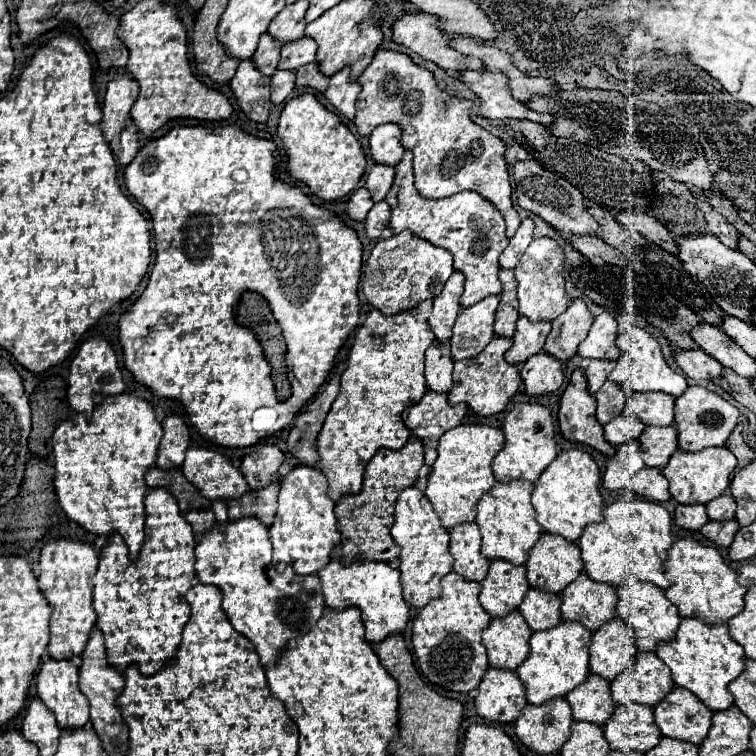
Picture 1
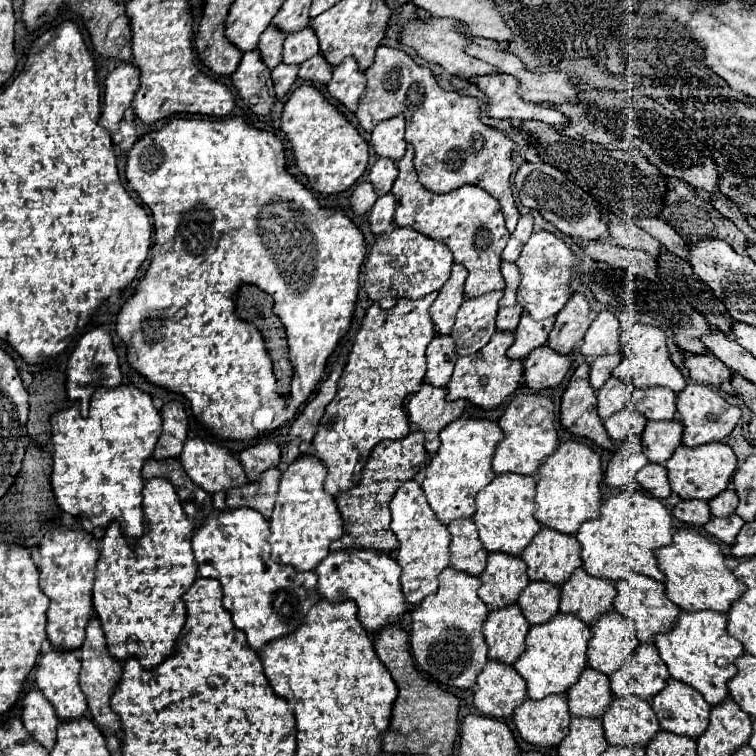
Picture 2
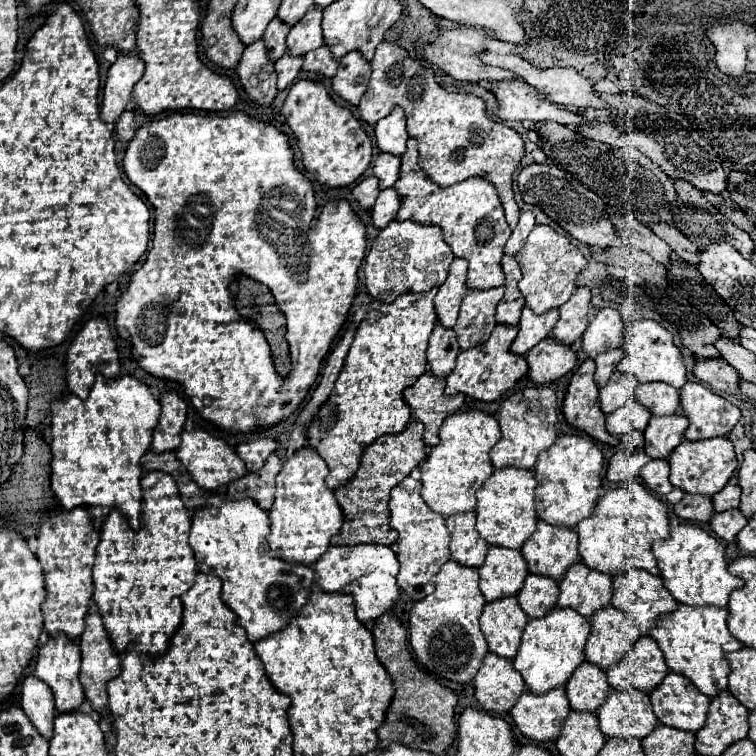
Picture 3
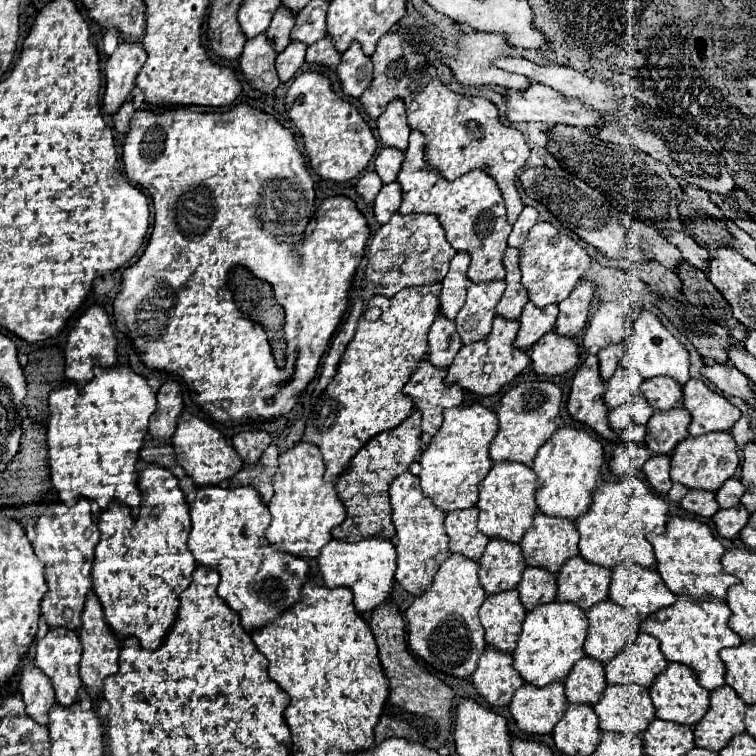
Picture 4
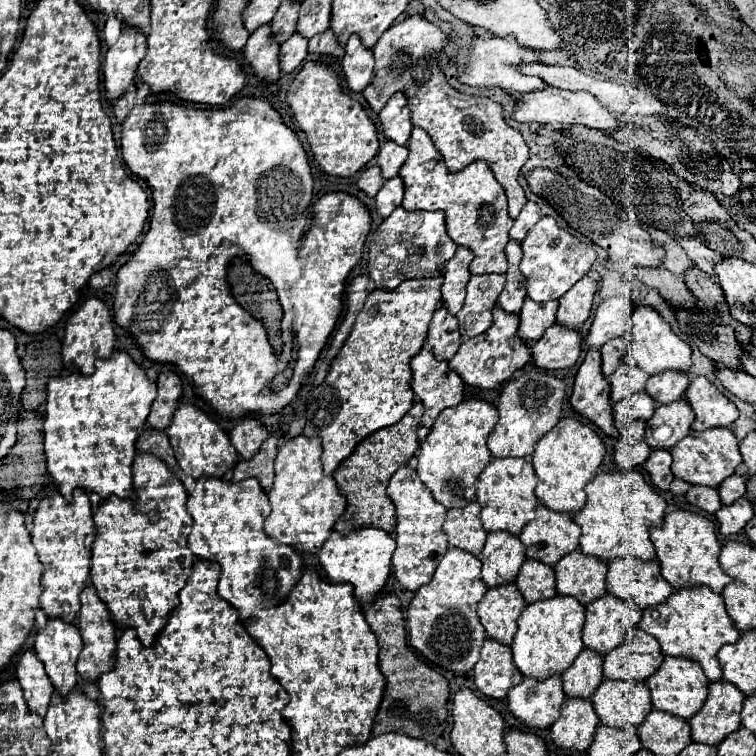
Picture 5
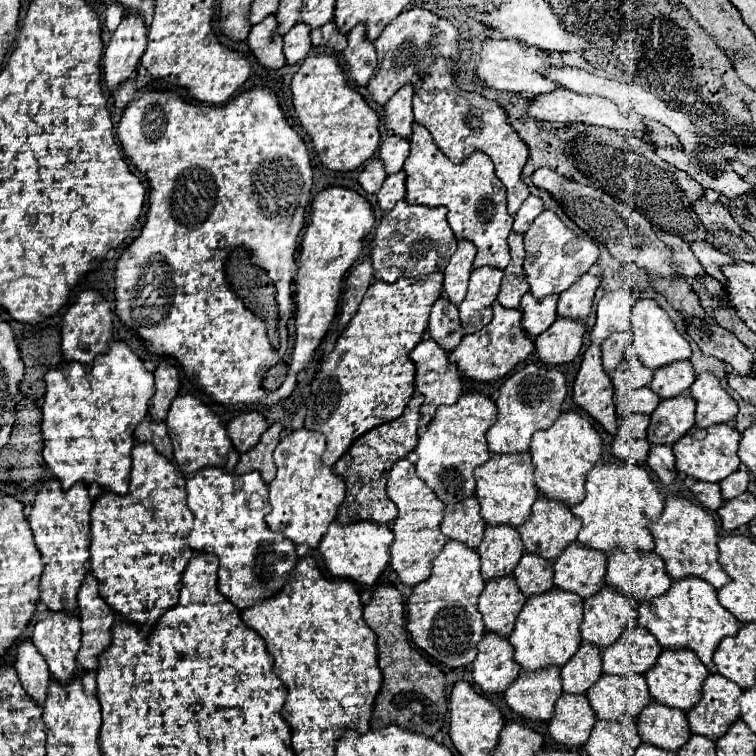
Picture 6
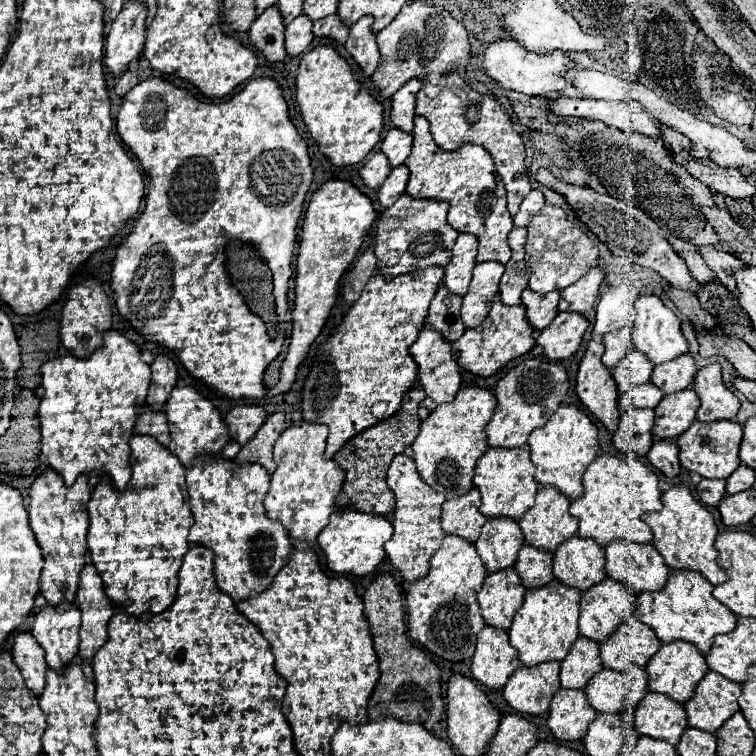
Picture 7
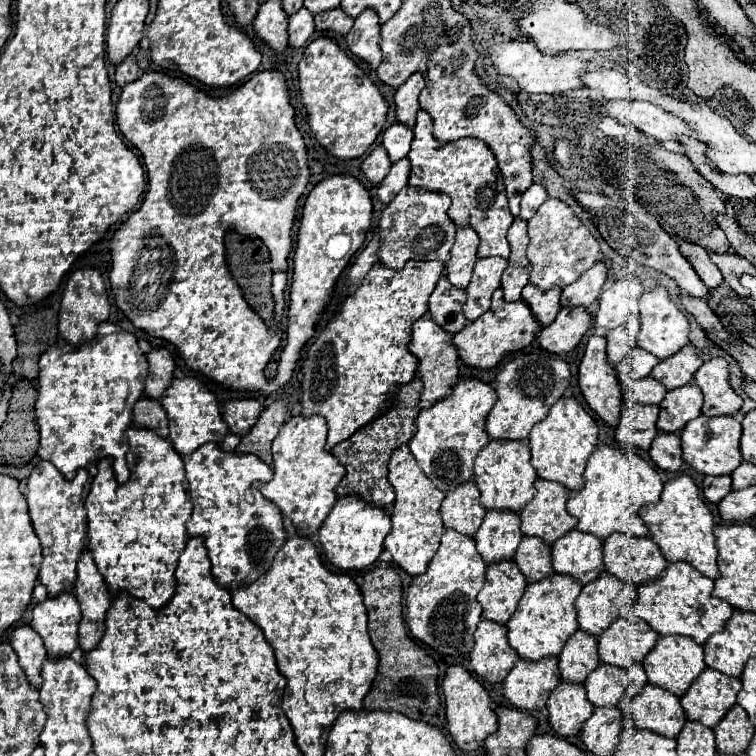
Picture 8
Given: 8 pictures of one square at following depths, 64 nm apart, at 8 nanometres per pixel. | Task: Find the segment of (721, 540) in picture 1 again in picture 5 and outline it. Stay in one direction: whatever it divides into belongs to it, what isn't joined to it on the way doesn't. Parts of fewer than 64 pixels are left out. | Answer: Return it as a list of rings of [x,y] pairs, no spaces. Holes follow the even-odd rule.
[[[740,498],[732,506],[722,506],[714,516],[718,520],[720,534],[732,536],[732,534],[740,532],[746,526],[746,522],[754,516],[754,506],[750,500]]]

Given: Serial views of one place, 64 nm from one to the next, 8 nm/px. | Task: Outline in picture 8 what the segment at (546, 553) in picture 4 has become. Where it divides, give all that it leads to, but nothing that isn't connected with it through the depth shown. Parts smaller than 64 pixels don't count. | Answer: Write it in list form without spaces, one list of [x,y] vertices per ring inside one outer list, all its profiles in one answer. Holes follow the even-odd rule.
[[[536,480],[536,496],[520,512],[524,536],[536,536],[546,544],[554,544],[566,532],[576,528],[574,516],[566,510],[568,490],[550,480]]]

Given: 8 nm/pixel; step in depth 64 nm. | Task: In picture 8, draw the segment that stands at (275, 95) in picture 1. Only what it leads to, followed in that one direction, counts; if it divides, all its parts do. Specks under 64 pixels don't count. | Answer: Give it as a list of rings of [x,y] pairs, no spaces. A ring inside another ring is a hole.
[[[300,8],[294,16],[290,16],[290,24],[288,24],[290,48],[302,48],[312,34],[314,34],[314,16],[310,16],[306,8]]]

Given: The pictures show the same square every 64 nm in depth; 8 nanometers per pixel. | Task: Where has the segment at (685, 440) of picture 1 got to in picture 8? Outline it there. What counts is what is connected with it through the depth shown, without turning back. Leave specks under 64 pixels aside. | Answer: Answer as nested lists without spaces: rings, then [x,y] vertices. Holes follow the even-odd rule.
[[[710,358],[694,374],[694,382],[704,394],[702,416],[732,416],[740,410],[742,398],[728,384],[728,364],[724,358]]]

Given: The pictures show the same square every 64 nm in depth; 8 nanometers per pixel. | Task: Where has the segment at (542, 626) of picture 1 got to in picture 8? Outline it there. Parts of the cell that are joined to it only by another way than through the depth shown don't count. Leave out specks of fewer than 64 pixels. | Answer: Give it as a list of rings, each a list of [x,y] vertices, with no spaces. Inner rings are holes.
[[[528,536],[522,538],[522,542],[516,550],[514,562],[518,564],[520,572],[526,576],[528,582],[544,580],[554,574],[550,546],[542,540],[536,540],[536,538],[528,538]]]

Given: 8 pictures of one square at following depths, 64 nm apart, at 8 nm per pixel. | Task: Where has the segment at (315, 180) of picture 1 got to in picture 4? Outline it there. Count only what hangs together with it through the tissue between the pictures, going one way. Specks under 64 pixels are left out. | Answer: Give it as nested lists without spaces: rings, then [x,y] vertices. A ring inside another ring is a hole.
[[[304,72],[302,76],[294,78],[284,104],[290,120],[304,140],[308,162],[320,178],[348,182],[366,170],[376,152],[376,138],[372,136],[372,130],[362,120],[358,110],[336,96],[326,76],[318,72]]]

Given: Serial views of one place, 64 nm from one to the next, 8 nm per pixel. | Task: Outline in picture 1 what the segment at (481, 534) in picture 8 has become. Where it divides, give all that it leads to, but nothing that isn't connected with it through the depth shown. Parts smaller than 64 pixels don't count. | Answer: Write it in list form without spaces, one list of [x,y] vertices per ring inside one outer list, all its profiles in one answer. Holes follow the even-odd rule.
[[[494,560],[488,576],[482,582],[480,604],[492,618],[502,618],[518,610],[528,588],[524,566],[506,564],[506,560]]]

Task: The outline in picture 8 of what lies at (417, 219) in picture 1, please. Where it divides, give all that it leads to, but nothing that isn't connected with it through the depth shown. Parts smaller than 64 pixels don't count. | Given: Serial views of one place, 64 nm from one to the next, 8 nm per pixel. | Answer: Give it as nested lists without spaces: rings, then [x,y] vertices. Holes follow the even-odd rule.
[[[420,110],[414,126],[414,142],[408,160],[412,166],[410,186],[448,194],[452,200],[452,206],[448,210],[450,220],[454,220],[456,226],[470,226],[476,230],[476,234],[480,236],[478,258],[500,256],[508,260],[510,246],[506,240],[506,232],[514,218],[508,210],[502,174],[498,172],[490,148],[486,148],[482,140],[470,140],[470,138],[456,140],[454,144],[438,144],[438,140],[434,140],[432,134],[432,120],[428,112]]]

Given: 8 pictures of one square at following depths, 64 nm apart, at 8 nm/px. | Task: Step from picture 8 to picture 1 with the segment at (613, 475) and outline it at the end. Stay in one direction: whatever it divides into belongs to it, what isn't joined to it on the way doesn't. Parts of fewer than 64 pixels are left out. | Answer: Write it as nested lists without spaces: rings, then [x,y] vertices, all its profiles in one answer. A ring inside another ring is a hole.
[[[634,498],[618,500],[604,508],[604,522],[590,524],[578,540],[582,550],[584,570],[594,582],[604,582],[614,588],[634,582],[650,582],[662,590],[670,588],[666,578],[666,552],[672,546],[672,518],[658,502]]]

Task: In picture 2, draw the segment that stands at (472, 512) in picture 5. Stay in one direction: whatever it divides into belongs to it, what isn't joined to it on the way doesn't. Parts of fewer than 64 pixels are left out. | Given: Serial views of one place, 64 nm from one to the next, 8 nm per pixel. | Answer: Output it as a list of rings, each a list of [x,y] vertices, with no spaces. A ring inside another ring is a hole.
[[[472,518],[468,520],[454,520],[448,526],[452,534],[450,542],[450,554],[452,554],[452,566],[460,572],[466,572],[470,576],[480,576],[486,568],[486,552],[478,538],[478,528]]]

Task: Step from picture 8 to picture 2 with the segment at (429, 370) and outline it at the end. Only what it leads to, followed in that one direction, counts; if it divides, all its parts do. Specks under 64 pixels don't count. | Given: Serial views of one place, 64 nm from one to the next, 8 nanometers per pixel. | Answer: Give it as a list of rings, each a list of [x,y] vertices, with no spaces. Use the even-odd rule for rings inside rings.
[[[422,384],[418,394],[408,396],[406,400],[406,414],[412,426],[426,434],[426,452],[428,456],[434,456],[438,450],[438,434],[442,428],[446,428],[450,422],[460,418],[464,412],[466,402],[446,400],[446,388],[434,388],[430,384]]]

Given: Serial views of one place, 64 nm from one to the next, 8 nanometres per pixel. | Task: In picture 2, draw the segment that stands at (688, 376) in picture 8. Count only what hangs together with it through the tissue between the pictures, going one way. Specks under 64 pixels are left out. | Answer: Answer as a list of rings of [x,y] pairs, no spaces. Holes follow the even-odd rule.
[[[668,388],[632,390],[630,406],[646,416],[646,420],[672,420],[676,414],[676,394]]]

